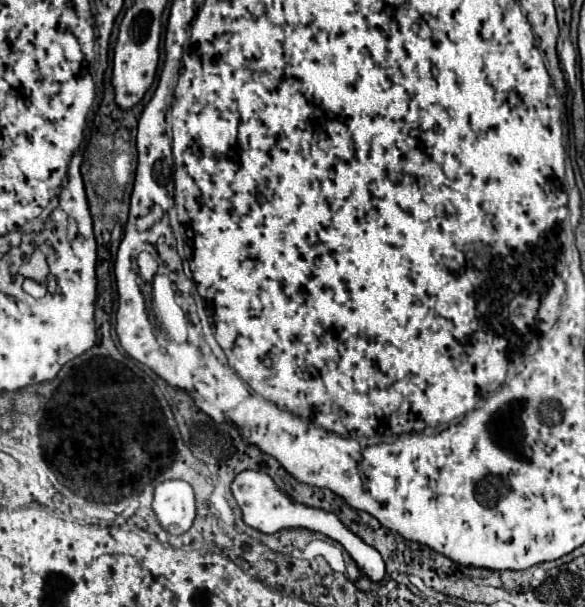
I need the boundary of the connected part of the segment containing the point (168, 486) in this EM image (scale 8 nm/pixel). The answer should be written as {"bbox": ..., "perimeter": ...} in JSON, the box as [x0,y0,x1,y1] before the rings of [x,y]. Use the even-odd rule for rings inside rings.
{"bbox":[153,481,195,535],"perimeter":[[[165,481],[157,485],[153,511],[157,513],[159,523],[173,535],[189,531],[195,519],[195,501],[193,489],[185,481]]]}

